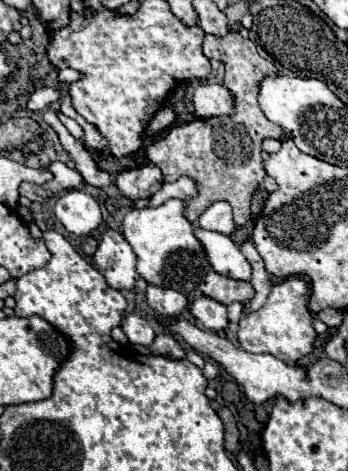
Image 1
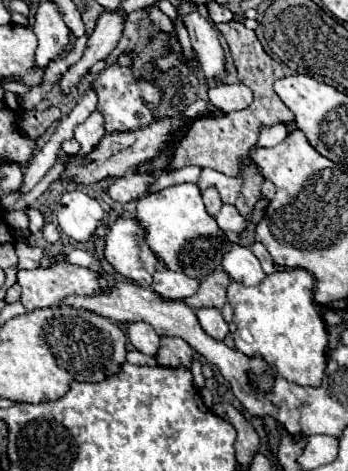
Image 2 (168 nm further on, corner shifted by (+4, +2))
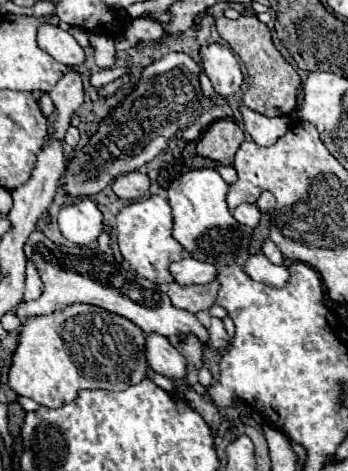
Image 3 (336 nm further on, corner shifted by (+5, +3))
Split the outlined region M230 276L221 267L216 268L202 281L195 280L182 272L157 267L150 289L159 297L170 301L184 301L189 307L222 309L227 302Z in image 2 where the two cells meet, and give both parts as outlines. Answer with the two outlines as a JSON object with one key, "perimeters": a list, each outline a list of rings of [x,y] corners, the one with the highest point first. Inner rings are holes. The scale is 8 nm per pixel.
{"perimeters":[[[[159,266],[153,274],[150,289],[162,299],[184,301],[198,292],[199,285],[200,281],[191,276]]],[[[221,267],[216,268],[200,281],[198,292],[184,300],[189,307],[202,309],[203,307],[214,307],[222,309],[227,302],[227,289],[231,284],[230,276]]]]}

